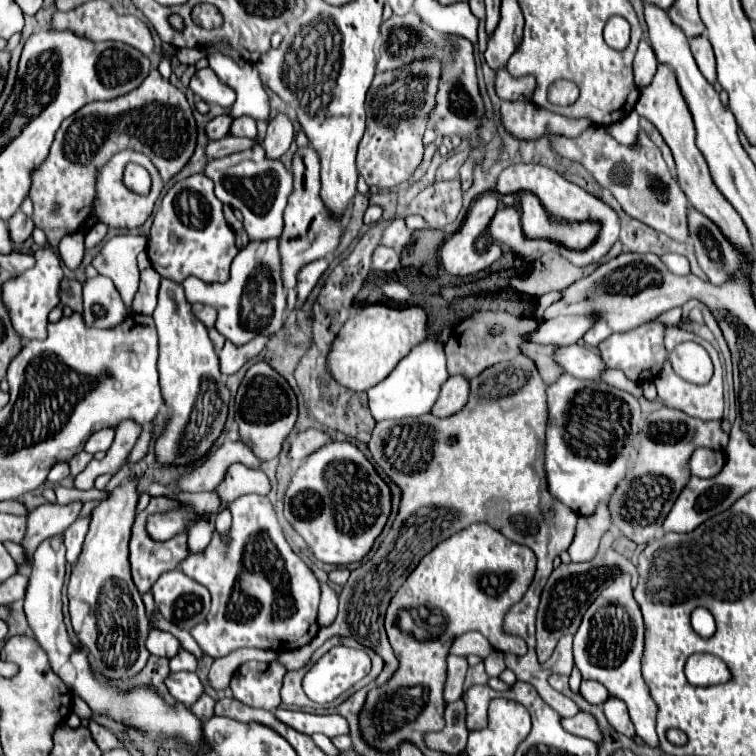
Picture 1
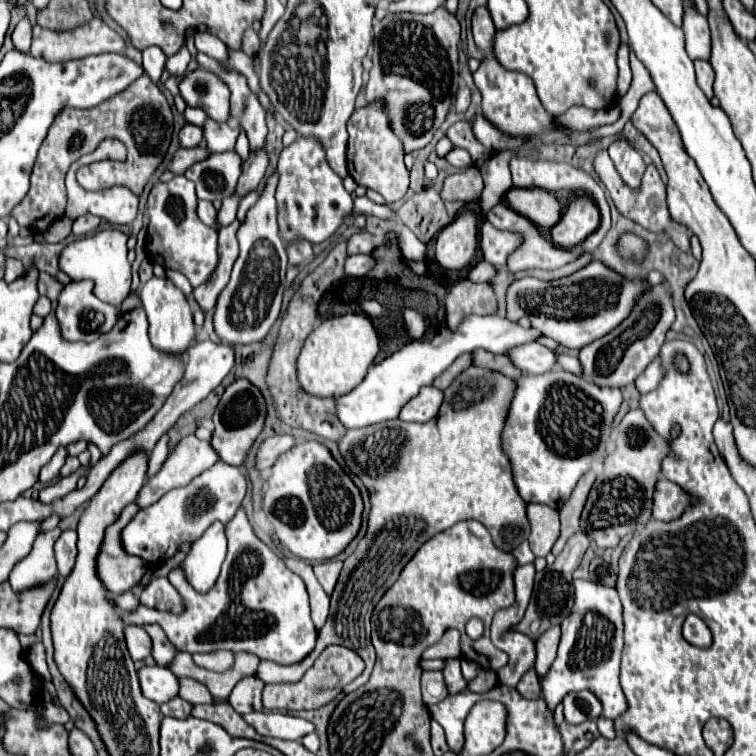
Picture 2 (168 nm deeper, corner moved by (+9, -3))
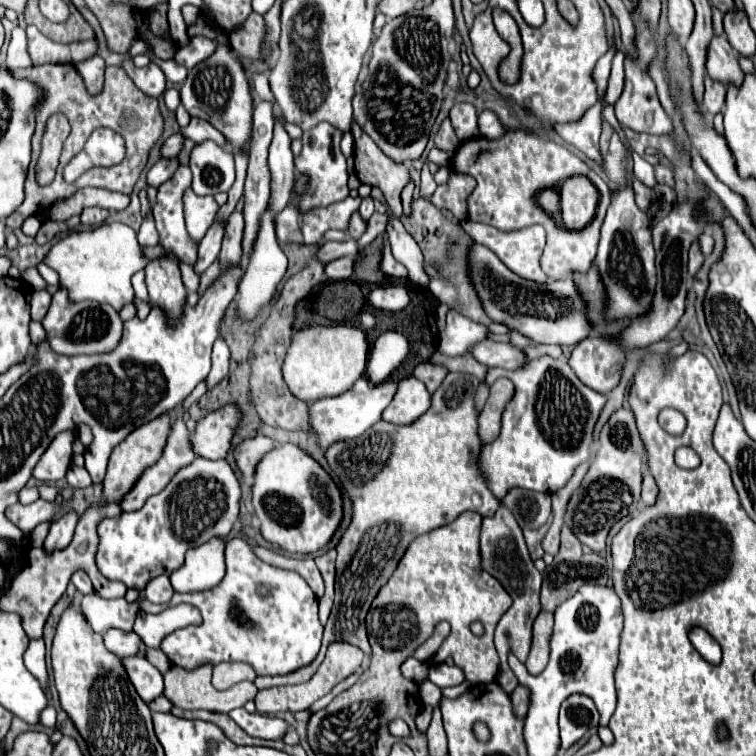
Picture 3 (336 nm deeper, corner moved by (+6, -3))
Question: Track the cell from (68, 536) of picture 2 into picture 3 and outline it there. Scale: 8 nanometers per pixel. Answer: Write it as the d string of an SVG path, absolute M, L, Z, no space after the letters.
M75 571L73 577L71 577L71 581L73 581L73 585L77 587L79 593L83 593L83 595L87 595L87 593L95 593L95 589L93 589L93 585L91 585L91 579L87 577L85 571Z

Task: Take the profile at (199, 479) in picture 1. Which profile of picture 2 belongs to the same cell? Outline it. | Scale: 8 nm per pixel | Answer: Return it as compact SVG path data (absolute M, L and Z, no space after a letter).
M186 435L170 451L162 469L144 483L140 495L136 497L136 505L140 507L152 505L170 489L188 485L194 477L210 469L216 461L218 455L208 441L200 441L194 435Z

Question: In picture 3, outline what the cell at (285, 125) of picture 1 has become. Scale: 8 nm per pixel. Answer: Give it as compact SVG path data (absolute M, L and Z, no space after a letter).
M217 217L213 225L207 229L205 237L199 243L199 259L197 259L197 267L193 267L195 273L203 273L217 259L217 253L221 249L221 241L225 235L225 227L227 227L227 219Z

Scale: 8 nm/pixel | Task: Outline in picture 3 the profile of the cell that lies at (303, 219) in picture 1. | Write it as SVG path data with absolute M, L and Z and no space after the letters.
M321 123L321 125L313 127L311 131L303 133L303 137L301 137L303 149L301 149L301 155L295 157L295 181L301 177L307 177L305 189L297 195L297 205L299 205L301 215L305 215L317 207L329 207L329 205L349 197L347 165L345 165L345 157L343 157L341 149L339 149L341 137L343 137L343 133L329 123Z

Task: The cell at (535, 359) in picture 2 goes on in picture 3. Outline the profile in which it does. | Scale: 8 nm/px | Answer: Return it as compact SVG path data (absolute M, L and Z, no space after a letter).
M485 341L483 345L473 347L473 357L487 367L503 367L503 369L521 369L529 363L527 353L513 343L495 343Z

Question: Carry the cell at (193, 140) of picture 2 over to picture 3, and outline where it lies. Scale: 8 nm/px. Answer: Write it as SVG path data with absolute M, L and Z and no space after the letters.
M183 133L171 135L171 137L163 143L163 149L161 149L163 157L177 157L179 151L183 149L183 143L185 143L185 135L183 135Z

